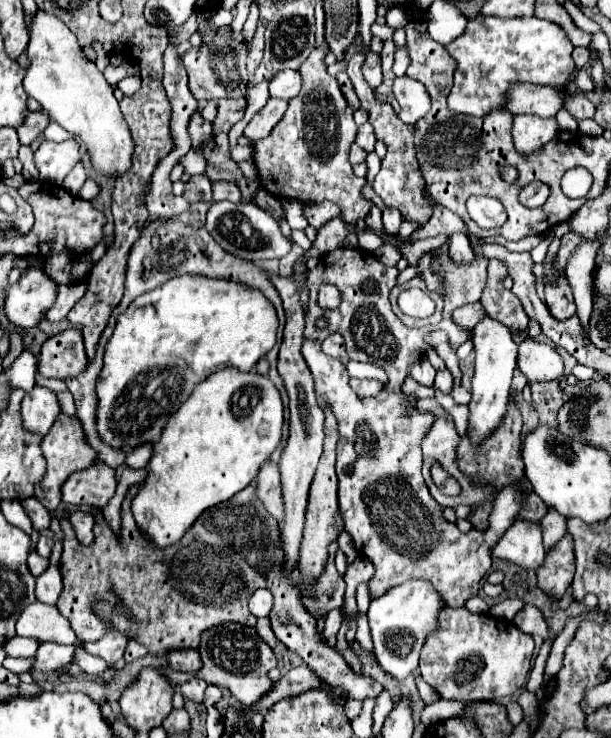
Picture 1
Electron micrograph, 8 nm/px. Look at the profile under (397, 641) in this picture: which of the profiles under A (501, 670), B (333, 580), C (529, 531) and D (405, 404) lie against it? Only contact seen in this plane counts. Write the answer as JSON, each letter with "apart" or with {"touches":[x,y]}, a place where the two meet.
{"A":{"touches":[425,636]},"B":"apart","C":"apart","D":{"touches":[412,579]}}

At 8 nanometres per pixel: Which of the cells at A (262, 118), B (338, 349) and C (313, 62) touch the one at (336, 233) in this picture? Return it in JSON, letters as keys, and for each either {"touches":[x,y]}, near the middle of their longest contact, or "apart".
{"A":"apart","B":"apart","C":{"touches":[345,223]}}

